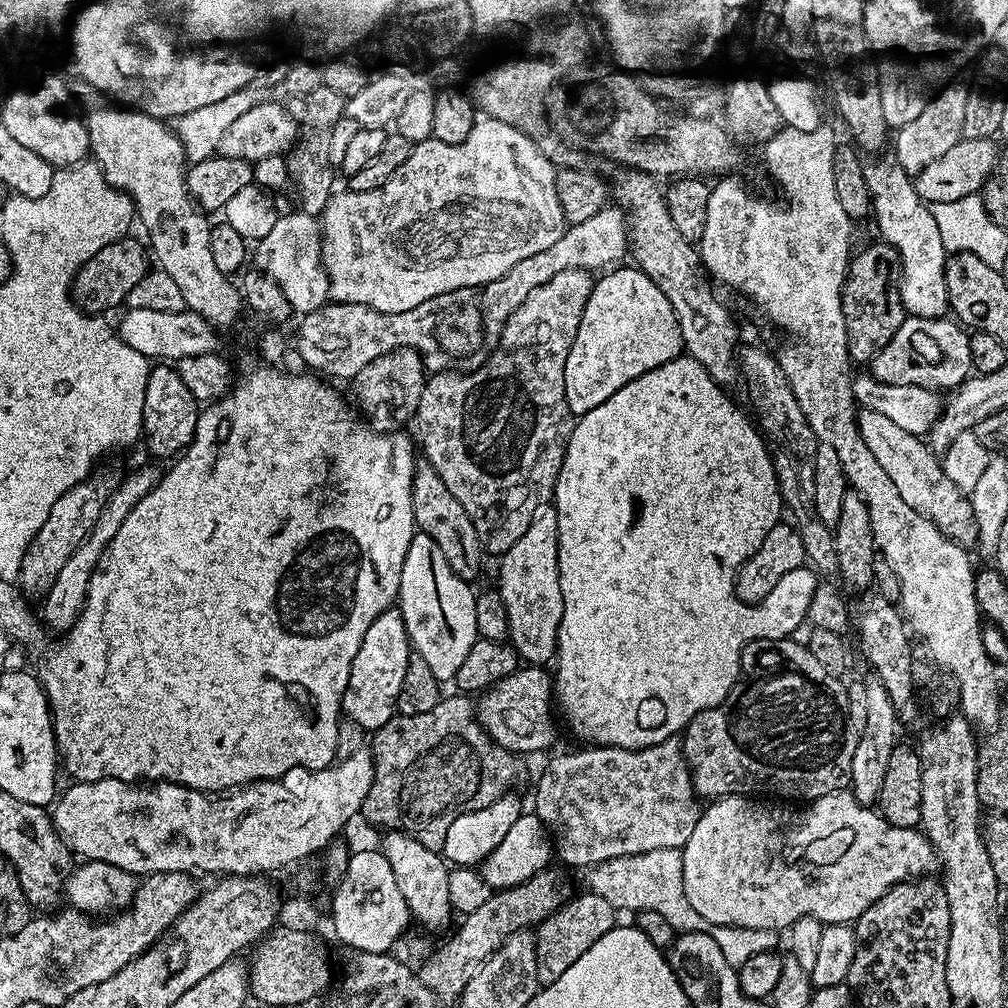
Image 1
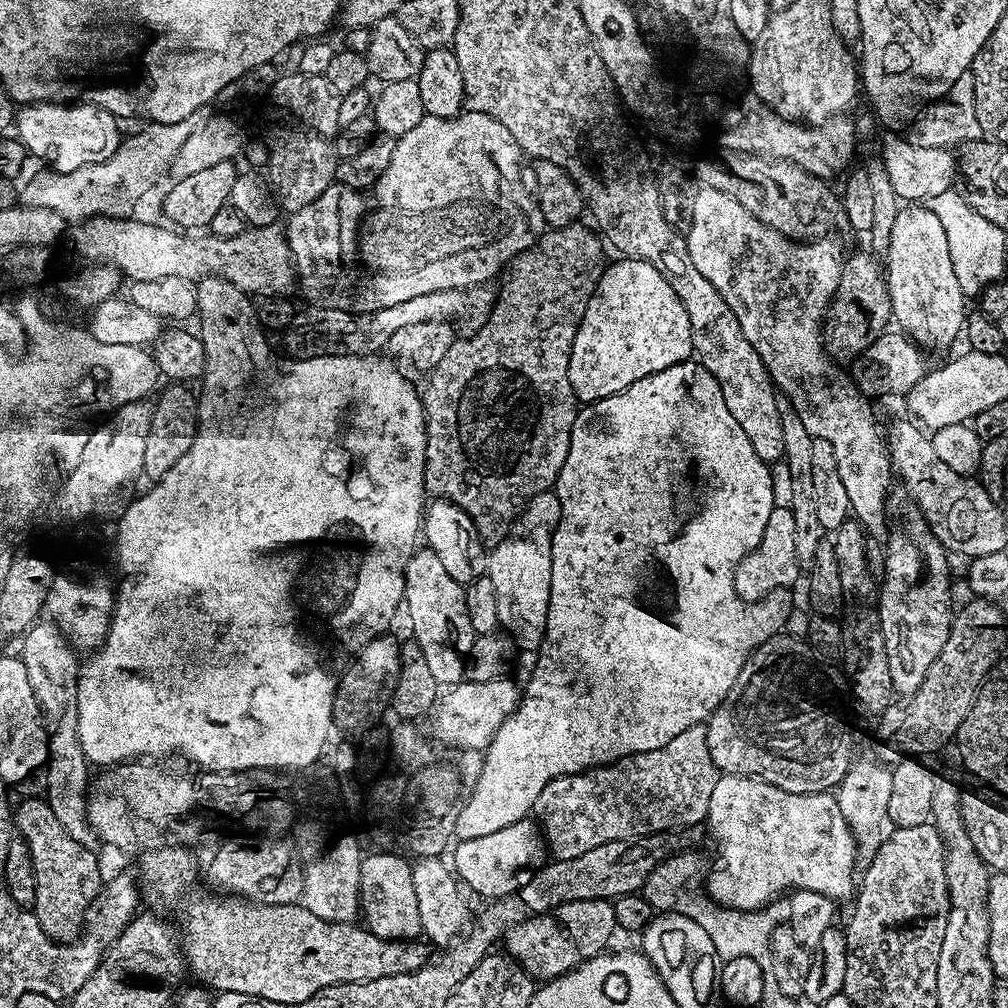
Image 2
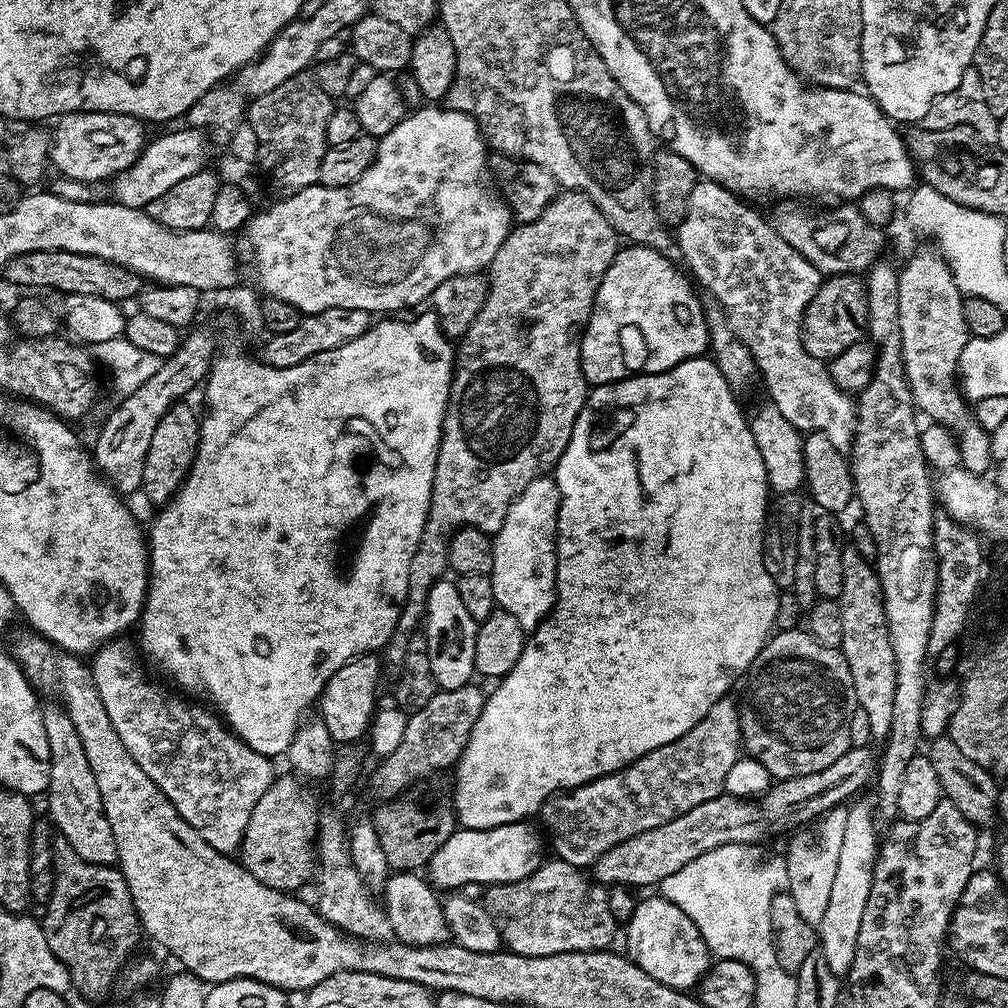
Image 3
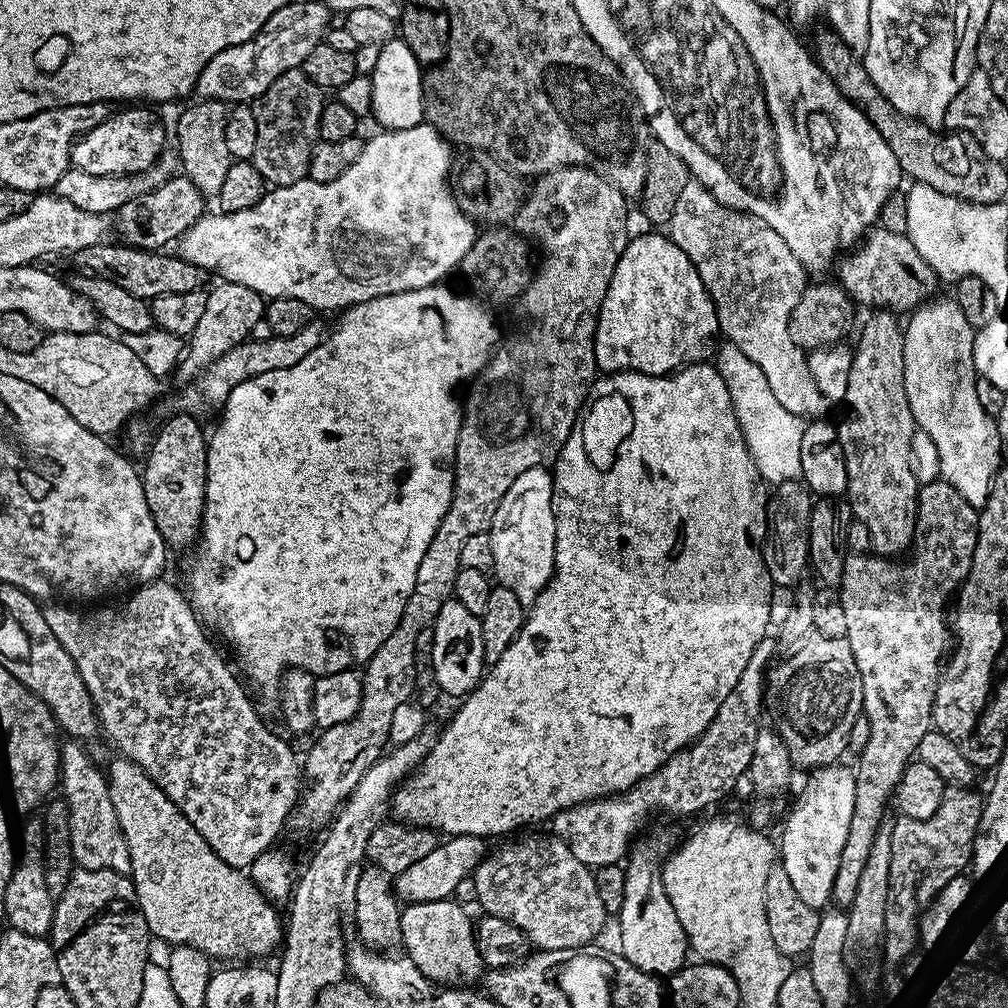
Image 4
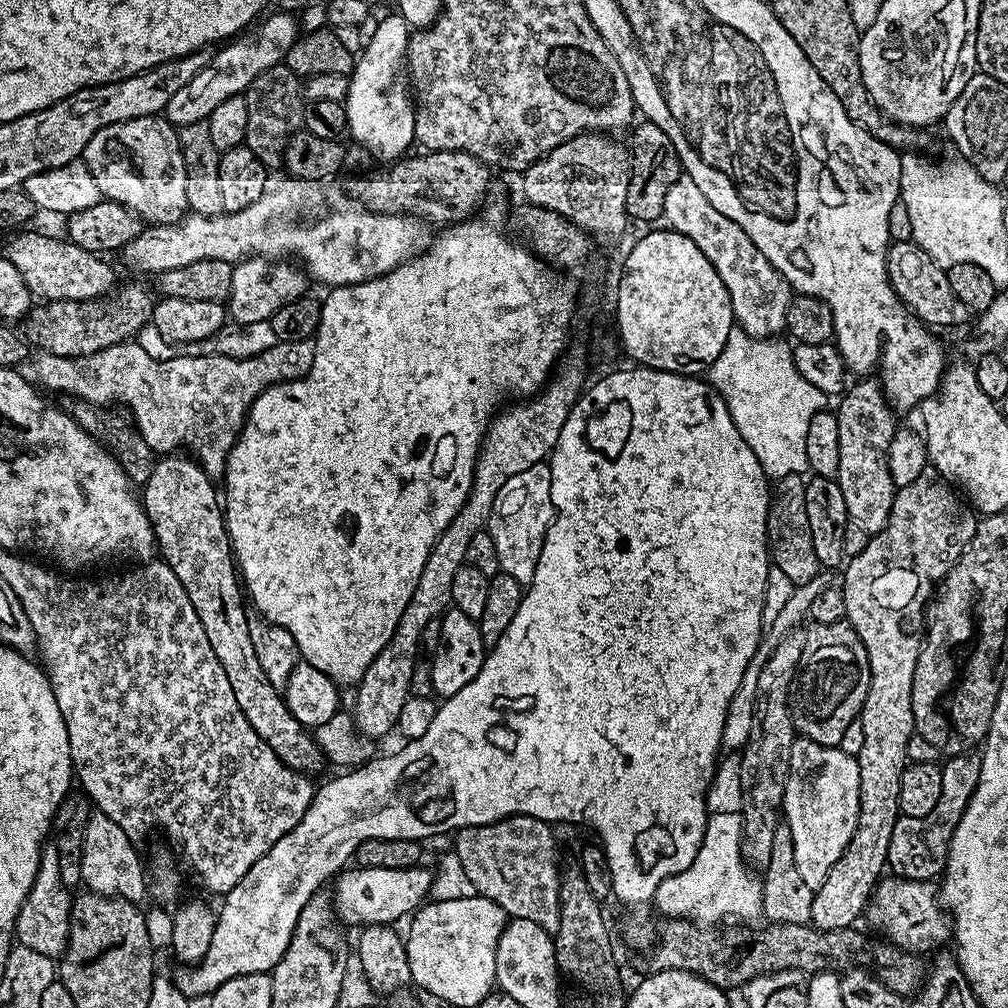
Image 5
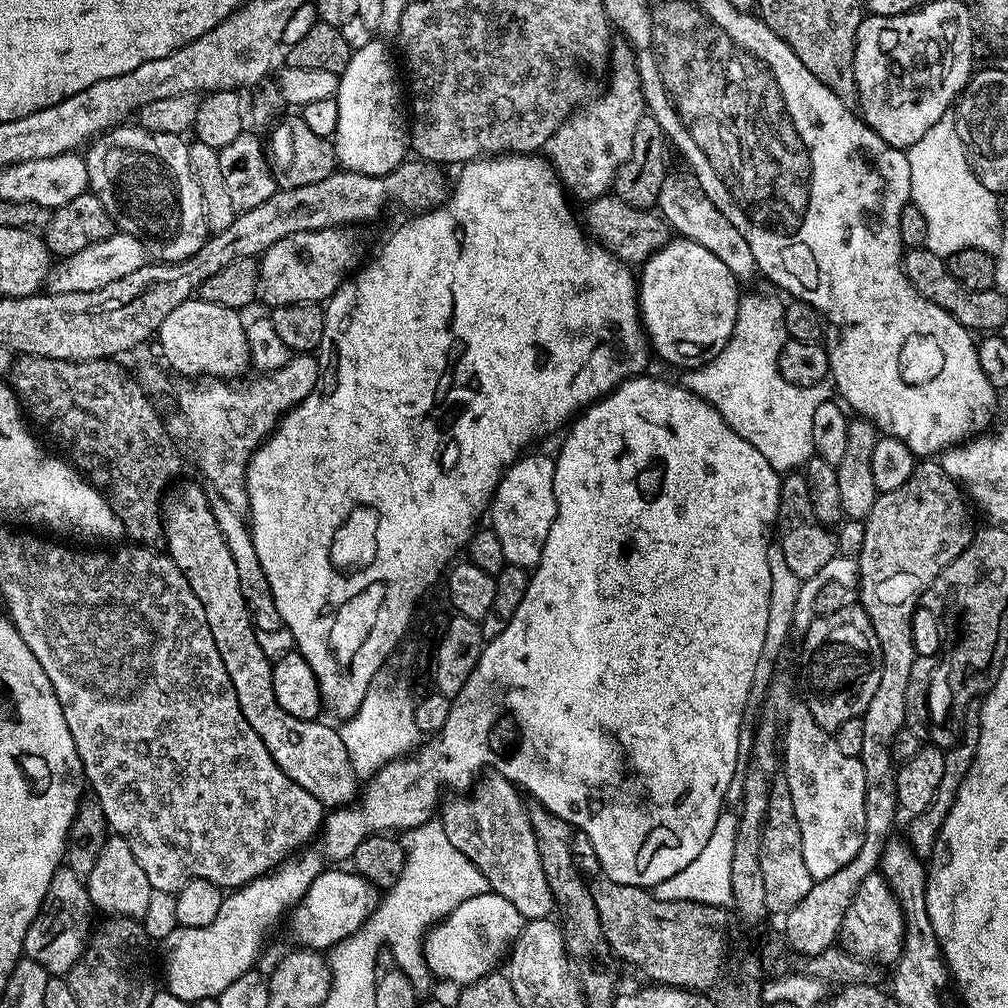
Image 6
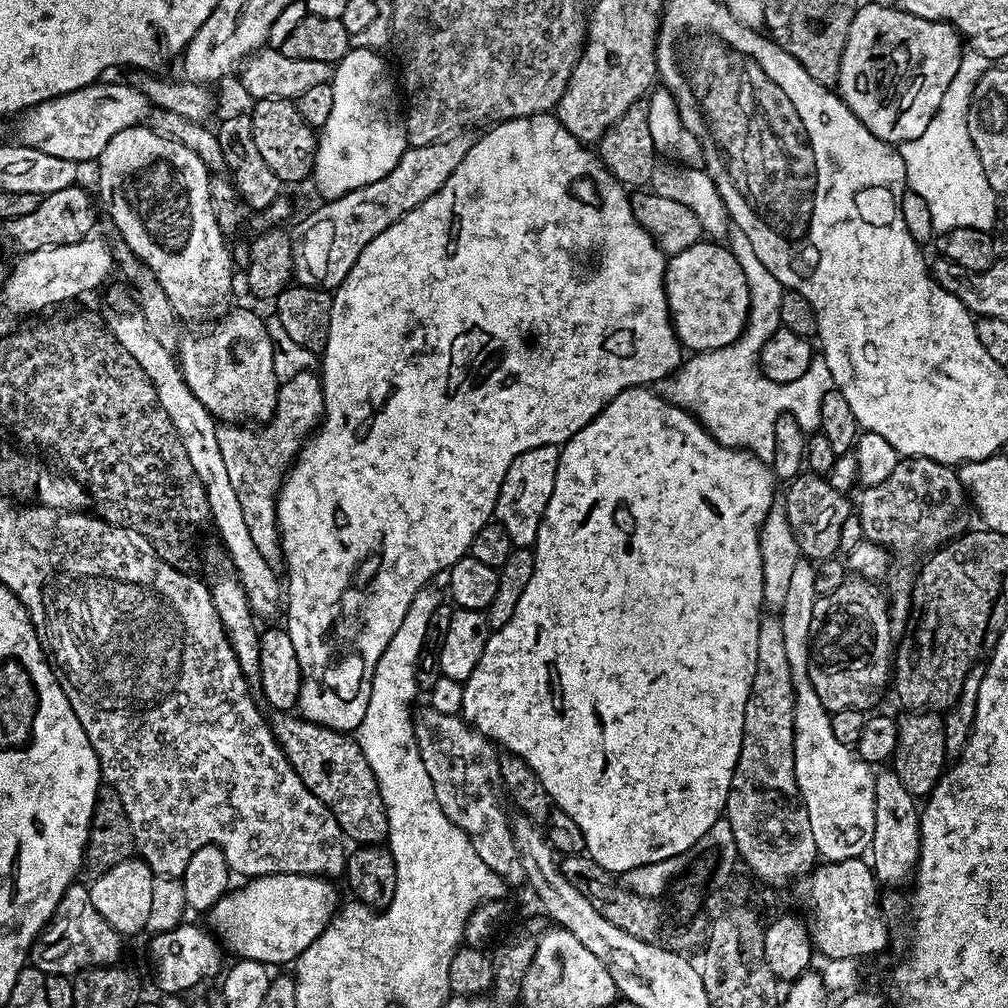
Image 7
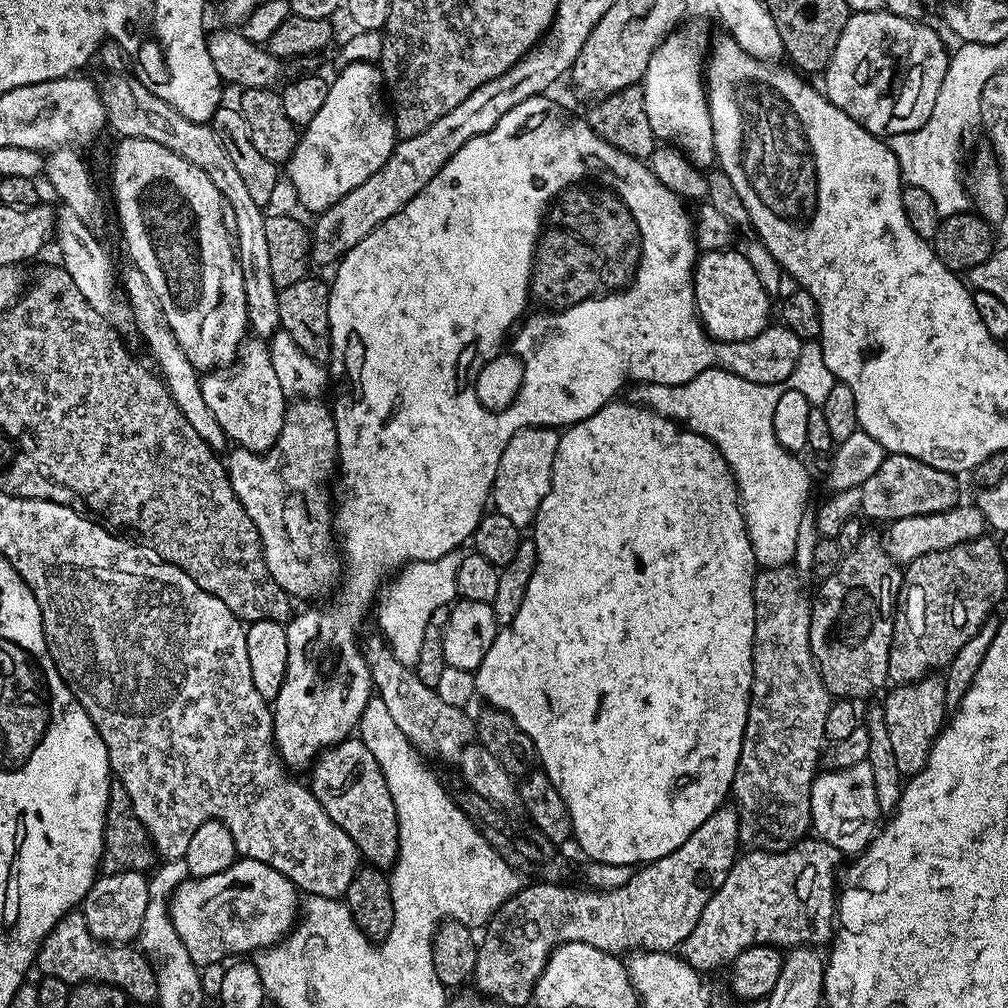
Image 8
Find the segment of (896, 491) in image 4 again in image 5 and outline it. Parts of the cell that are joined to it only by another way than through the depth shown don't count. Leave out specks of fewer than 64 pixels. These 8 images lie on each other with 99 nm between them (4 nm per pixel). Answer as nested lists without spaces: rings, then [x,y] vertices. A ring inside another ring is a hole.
[[[879,379],[857,380],[860,381],[839,397],[840,405],[834,408],[838,418],[838,474],[834,479],[846,500],[850,523],[871,534],[884,529],[894,506],[897,486],[890,478],[888,451],[898,431],[898,423],[897,413],[884,395]]]

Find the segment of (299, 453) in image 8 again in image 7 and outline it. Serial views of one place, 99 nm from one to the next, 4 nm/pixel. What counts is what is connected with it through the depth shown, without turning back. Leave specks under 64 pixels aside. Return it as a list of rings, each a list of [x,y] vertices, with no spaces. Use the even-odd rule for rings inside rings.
[[[315,371],[294,374],[294,378],[283,381],[276,389],[276,409],[257,432],[251,432],[251,427],[241,426],[236,422],[228,422],[217,427],[217,438],[219,449],[222,450],[222,461],[227,469],[227,477],[230,478],[234,491],[238,494],[239,505],[242,508],[243,517],[250,530],[250,536],[258,546],[258,552],[266,562],[276,566],[281,563],[282,553],[278,543],[276,530],[276,496],[280,492],[280,485],[283,484],[285,475],[296,455],[300,453],[300,447],[304,441],[317,431],[324,414],[324,386],[321,377]]]

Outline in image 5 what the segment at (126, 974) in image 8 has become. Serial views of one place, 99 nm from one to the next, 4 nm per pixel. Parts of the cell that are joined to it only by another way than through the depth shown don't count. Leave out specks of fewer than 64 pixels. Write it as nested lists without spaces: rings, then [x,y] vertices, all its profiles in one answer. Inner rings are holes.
[[[52,842],[45,843],[40,854],[40,873],[36,875],[28,903],[16,919],[15,939],[23,947],[31,948],[38,954],[53,958],[63,957],[70,948],[73,899],[73,893],[60,882],[60,859],[56,845]]]

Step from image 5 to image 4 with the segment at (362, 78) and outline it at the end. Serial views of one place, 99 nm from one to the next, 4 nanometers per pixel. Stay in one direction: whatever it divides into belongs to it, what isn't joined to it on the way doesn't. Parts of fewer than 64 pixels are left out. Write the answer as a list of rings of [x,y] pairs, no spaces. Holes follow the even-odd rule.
[[[399,38],[387,40],[379,47],[378,62],[371,74],[371,119],[376,119],[384,130],[410,130],[410,126],[425,123],[424,72],[418,58],[414,58],[414,50],[410,50],[410,46],[406,46],[406,42]]]

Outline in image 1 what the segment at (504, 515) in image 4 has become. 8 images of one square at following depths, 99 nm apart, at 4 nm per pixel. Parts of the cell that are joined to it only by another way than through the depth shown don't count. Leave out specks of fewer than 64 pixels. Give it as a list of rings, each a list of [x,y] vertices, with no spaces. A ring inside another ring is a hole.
[[[549,502],[534,510],[526,534],[499,557],[500,584],[498,591],[510,614],[508,640],[525,665],[544,666],[556,655],[558,630],[562,622],[562,586],[558,570],[558,514],[555,503]]]

